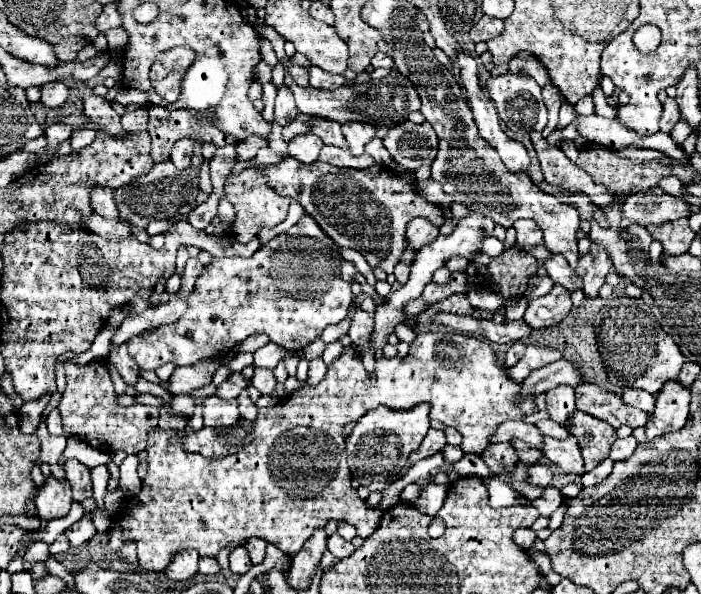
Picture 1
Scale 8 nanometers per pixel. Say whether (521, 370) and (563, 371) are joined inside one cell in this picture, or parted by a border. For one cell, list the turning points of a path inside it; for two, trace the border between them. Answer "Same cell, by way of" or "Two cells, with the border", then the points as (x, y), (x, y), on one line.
Two cells, with the border (522, 384), (534, 371), (537, 371), (542, 367), (551, 365), (556, 361), (562, 360)

